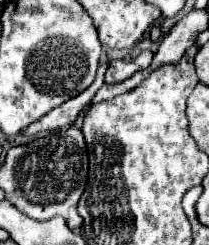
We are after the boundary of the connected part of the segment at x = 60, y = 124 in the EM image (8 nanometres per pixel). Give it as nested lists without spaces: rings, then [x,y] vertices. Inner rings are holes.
[[[107,63],[99,65],[99,71],[97,71],[97,77],[93,81],[91,87],[87,87],[81,95],[65,101],[61,107],[55,107],[53,111],[49,111],[47,115],[43,115],[41,119],[37,119],[35,123],[31,123],[25,131],[21,131],[23,135],[37,135],[37,133],[43,133],[43,131],[51,131],[51,129],[63,129],[65,125],[73,125],[73,121],[77,119],[79,111],[91,101],[91,97],[95,95],[95,91],[103,85],[103,75],[105,75],[105,69],[107,69]]]

